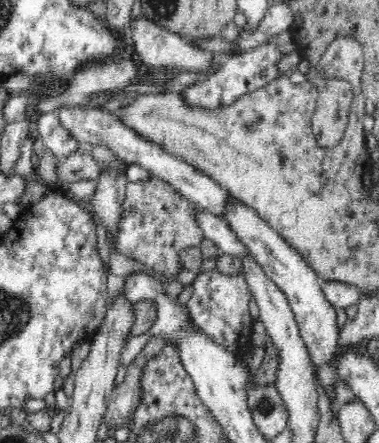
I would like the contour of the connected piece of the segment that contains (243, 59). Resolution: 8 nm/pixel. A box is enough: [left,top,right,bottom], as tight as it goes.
[182,36,284,109]

